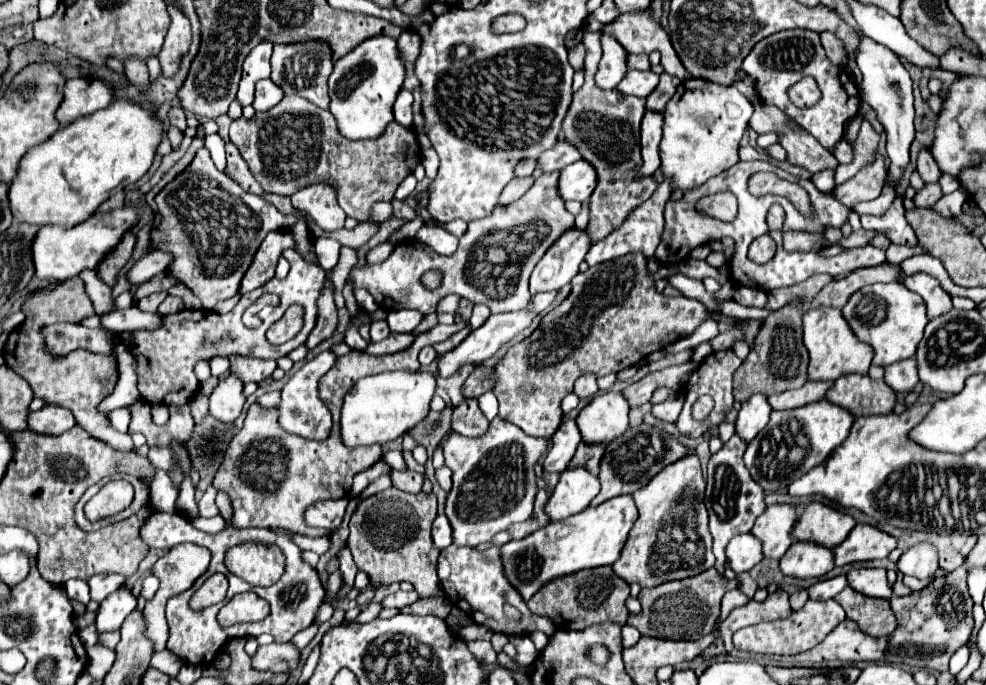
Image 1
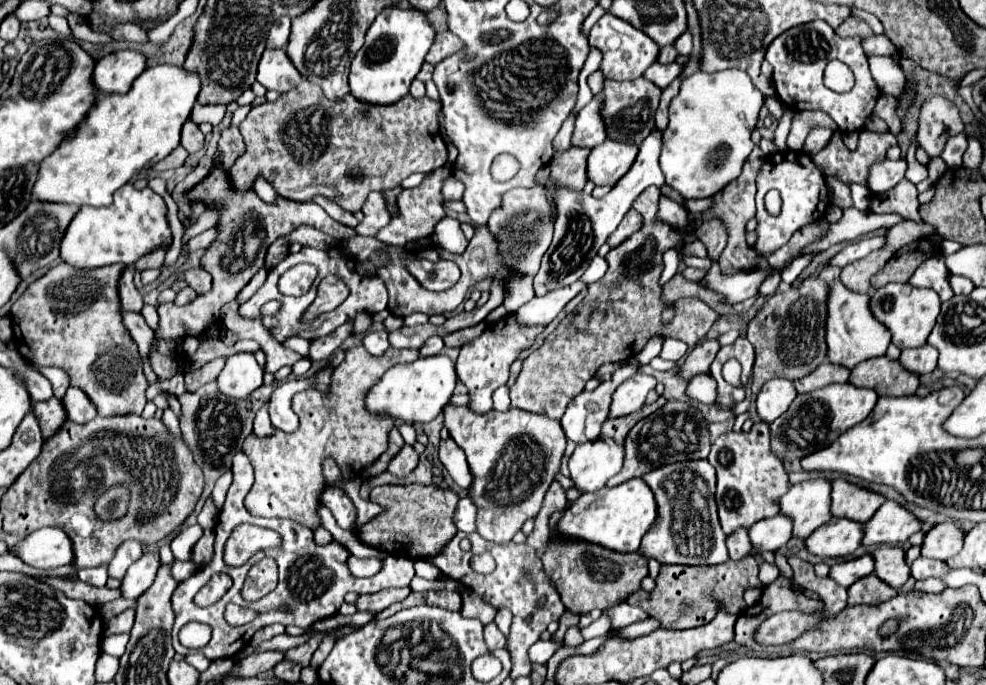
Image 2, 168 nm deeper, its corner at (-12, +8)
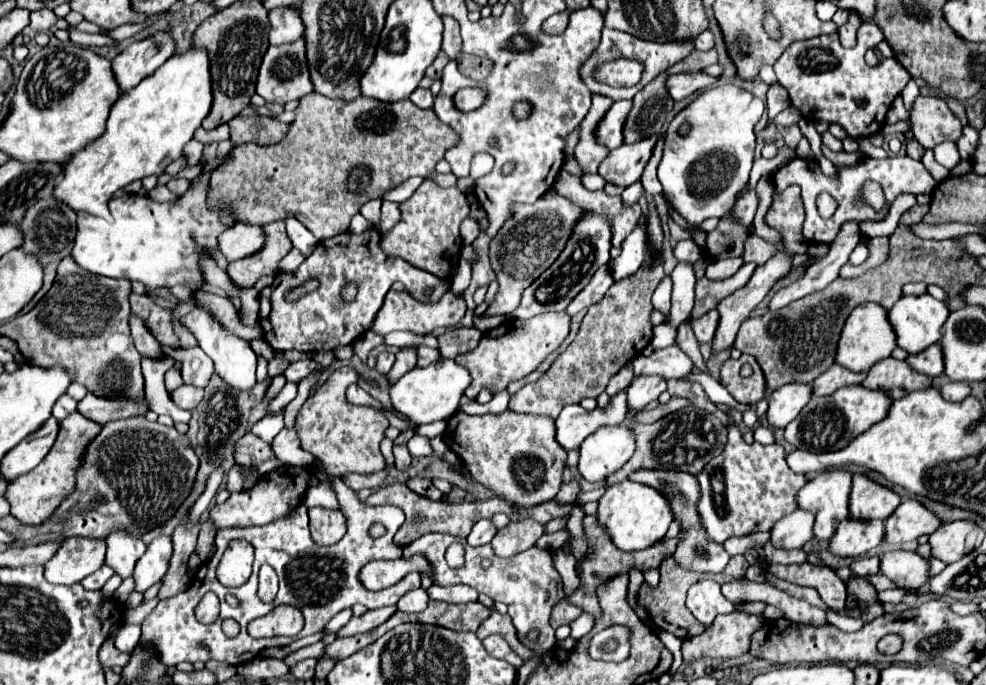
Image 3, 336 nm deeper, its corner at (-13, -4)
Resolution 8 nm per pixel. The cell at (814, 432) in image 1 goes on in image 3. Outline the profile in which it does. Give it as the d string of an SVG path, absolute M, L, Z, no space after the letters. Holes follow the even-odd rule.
M851 385L837 389L827 397L813 397L805 409L801 409L799 417L785 427L785 441L793 449L809 451L809 453L829 453L847 447L857 435L867 431L877 421L885 419L891 407L889 397L881 391L869 391L861 385Z

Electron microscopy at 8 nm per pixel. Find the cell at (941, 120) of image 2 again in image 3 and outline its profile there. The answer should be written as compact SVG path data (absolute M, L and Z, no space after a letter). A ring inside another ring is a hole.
M919 95L913 103L911 123L915 139L925 149L933 149L943 141L957 141L963 129L943 99L923 95Z

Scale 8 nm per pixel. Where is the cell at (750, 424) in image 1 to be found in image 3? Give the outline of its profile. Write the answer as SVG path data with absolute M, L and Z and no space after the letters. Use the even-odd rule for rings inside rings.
M789 383L785 387L775 389L769 397L767 423L775 429L787 427L787 423L791 423L801 413L801 409L805 407L805 403L809 403L809 399L811 399L809 385Z

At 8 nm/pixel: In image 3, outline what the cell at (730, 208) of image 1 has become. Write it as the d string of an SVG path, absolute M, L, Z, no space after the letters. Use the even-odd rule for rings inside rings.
M745 263L739 267L739 271L727 279L715 279L715 281L707 281L707 277L697 281L695 287L695 307L691 317L701 317L707 311L715 309L725 297L729 297L731 293L735 293L737 289L745 287L749 283L749 277L753 275L753 271L757 269L755 263Z

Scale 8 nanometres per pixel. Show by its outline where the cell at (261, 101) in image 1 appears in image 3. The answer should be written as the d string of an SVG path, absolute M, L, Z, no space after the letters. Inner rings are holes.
M303 37L295 41L293 45L281 45L281 47L269 47L261 69L259 69L259 79L257 79L257 93L267 101L267 103L287 103L295 101L307 93L313 91L313 85L309 81L309 69L305 65L305 41Z

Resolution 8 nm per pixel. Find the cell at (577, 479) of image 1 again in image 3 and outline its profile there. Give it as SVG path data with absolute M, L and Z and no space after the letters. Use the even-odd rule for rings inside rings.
M627 425L597 429L581 443L579 473L585 481L597 483L621 469L633 455L633 429Z

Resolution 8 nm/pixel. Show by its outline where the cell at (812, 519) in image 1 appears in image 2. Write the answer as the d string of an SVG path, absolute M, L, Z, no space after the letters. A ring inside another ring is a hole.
M836 479L832 485L832 515L854 519L858 523L866 523L886 501L886 497L862 489L846 479Z

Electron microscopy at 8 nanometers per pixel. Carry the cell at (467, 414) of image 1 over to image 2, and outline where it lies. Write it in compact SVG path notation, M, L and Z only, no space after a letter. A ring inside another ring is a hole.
M506 313L500 321L488 325L488 329L474 341L466 343L460 349L458 361L456 361L456 373L458 379L468 387L470 395L470 407L476 413L488 413L492 409L492 393L508 381L508 369L518 359L520 351L530 349L534 345L534 339L544 331L544 325L526 327L516 321L514 313Z

